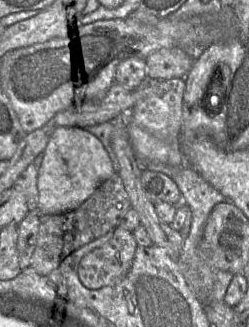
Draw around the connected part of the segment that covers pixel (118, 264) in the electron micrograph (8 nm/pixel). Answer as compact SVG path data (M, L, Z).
M116 226L108 243L80 261L80 281L89 289L115 284L129 272L137 246L133 232Z

